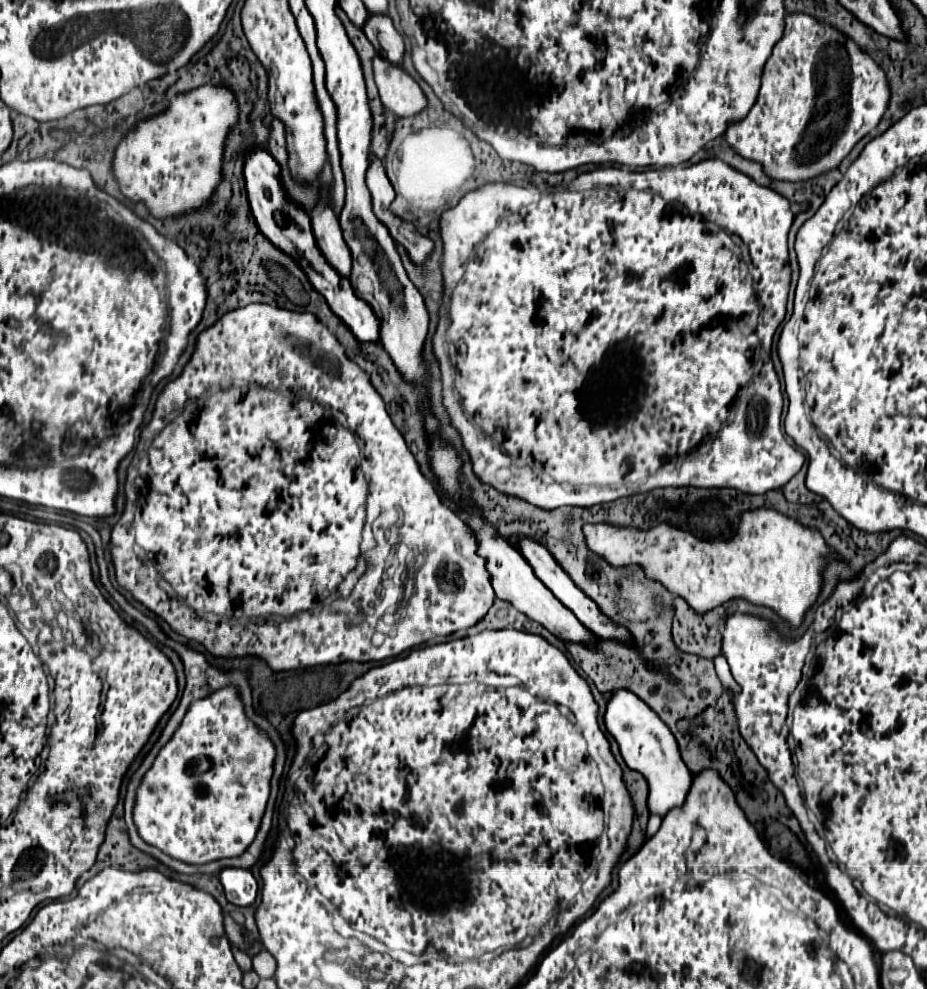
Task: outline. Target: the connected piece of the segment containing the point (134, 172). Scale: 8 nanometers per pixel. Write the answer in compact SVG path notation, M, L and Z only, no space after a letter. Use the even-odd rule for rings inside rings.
M201 85L197 89L177 93L161 113L137 121L137 125L131 127L115 147L111 169L121 193L133 203L143 203L147 211L159 219L179 217L189 209L205 207L221 181L225 139L237 121L239 103L227 85Z

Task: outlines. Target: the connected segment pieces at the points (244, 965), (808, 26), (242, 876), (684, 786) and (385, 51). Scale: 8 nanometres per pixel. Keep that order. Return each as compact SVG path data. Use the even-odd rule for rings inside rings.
M231 944L232 952L236 962L243 972L252 970L252 959L246 953L240 952L235 946Z
M793 13L785 17L783 37L777 41L771 57L765 63L761 91L753 109L745 119L729 125L725 139L745 159L761 163L769 177L783 181L805 181L821 175L823 171L835 169L841 159L853 149L853 145L871 129L875 129L875 125L887 111L887 101L889 85L885 73L869 55L861 53L855 41L851 41L837 29L815 21L809 15Z
M235 867L221 869L219 881L225 889L227 901L233 905L247 907L257 897L257 881L249 869L235 869Z
M617 689L607 703L605 727L615 737L621 757L629 769L639 771L649 783L649 811L667 815L669 809L683 805L687 789L691 787L691 771L681 759L677 741L659 715L649 709L637 695L627 689Z
M369 13L367 21L363 25L363 33L371 41L371 45L375 47L375 51L379 55L401 65L401 57L403 57L405 47L403 47L403 39L397 33L397 29L393 27L393 21L389 15Z

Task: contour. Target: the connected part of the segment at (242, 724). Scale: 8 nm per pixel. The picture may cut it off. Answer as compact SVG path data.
M225 687L205 699L193 701L187 711L187 719L177 729L175 739L161 749L155 765L145 773L139 785L133 819L143 841L157 845L167 855L185 863L209 863L215 859L241 855L257 835L269 797L273 759L273 743L255 727L255 723L245 717L243 703L235 687Z

